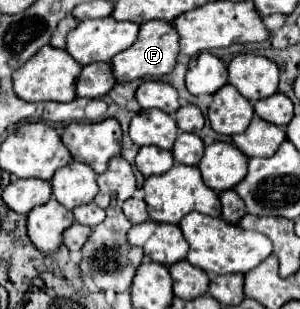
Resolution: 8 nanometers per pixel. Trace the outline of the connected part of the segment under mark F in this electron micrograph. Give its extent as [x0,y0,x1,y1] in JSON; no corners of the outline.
[111,20,179,84]

